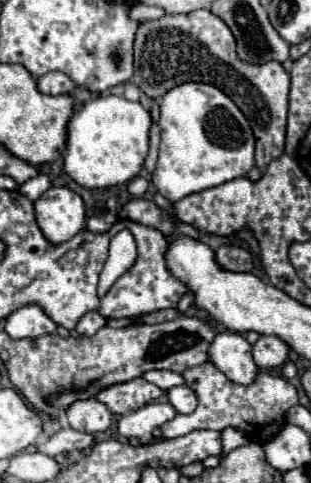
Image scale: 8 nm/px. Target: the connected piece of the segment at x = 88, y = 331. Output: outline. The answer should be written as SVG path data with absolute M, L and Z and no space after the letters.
M89 311L87 315L81 317L81 321L77 323L75 331L79 335L95 335L103 325L107 325L107 319L97 311Z

